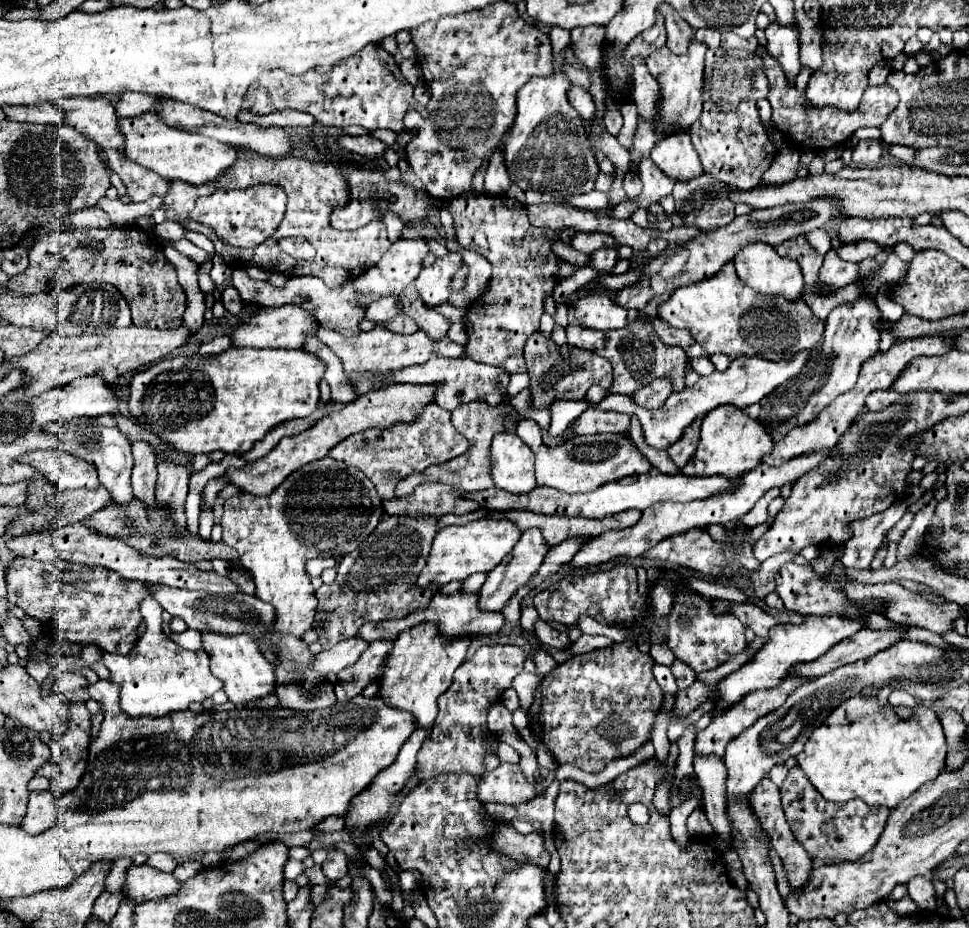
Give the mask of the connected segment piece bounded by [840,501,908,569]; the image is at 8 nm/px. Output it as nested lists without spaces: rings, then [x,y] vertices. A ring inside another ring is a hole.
[[[908,501],[894,503],[888,511],[876,513],[852,525],[852,539],[845,543],[840,563],[846,567],[868,569],[880,547],[886,545],[886,533],[902,519],[908,509]]]

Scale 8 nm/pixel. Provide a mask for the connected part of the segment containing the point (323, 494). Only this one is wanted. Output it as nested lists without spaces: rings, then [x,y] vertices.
[[[324,457],[294,471],[276,491],[272,491],[272,495],[254,497],[248,493],[238,493],[226,499],[222,515],[222,541],[240,553],[242,567],[252,573],[256,583],[256,597],[276,607],[276,631],[302,637],[302,633],[314,625],[318,607],[314,587],[304,571],[306,561],[312,557],[322,557],[322,553],[352,553],[376,529],[380,517],[382,499],[378,497],[374,483],[358,467],[348,467],[342,461]]]

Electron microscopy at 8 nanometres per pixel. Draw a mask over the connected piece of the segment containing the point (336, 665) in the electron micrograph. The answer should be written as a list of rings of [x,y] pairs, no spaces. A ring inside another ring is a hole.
[[[352,637],[342,641],[340,645],[332,647],[330,651],[320,651],[316,655],[316,671],[322,675],[330,675],[330,673],[338,673],[340,669],[348,667],[350,663],[356,663],[356,659],[360,659],[360,655],[368,649],[368,643],[360,637]]]

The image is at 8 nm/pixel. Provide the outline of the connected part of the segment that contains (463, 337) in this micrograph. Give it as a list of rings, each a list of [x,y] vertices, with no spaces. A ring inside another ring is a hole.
[[[454,323],[454,325],[450,327],[450,331],[448,331],[448,337],[450,337],[454,343],[466,347],[466,345],[468,345],[468,329],[466,329],[466,325],[464,325],[464,323]]]

